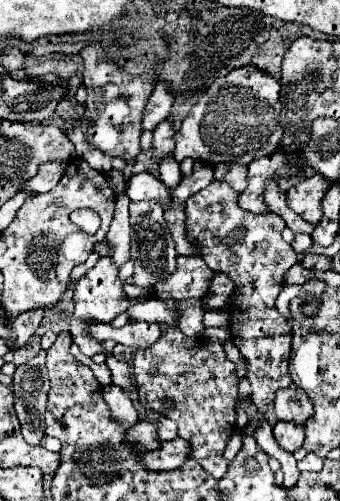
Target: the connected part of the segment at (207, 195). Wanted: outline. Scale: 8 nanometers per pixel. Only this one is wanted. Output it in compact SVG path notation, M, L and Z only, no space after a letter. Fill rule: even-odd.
M213 181L187 201L187 239L191 245L199 243L203 261L219 273L225 273L235 283L235 297L229 307L229 331L241 355L249 361L247 379L253 387L253 403L265 421L269 403L275 399L277 389L291 385L287 371L291 357L291 325L275 309L277 295L283 287L285 273L297 263L297 253L283 241L281 231L285 221L279 215L245 213L237 203L239 193L223 181Z

